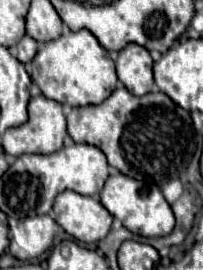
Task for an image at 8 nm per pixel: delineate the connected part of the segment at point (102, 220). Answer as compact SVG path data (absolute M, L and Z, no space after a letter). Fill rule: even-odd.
M65 190L55 198L49 216L55 218L55 222L67 234L83 244L103 240L113 222L113 216L101 206L97 198L81 196L73 190Z

